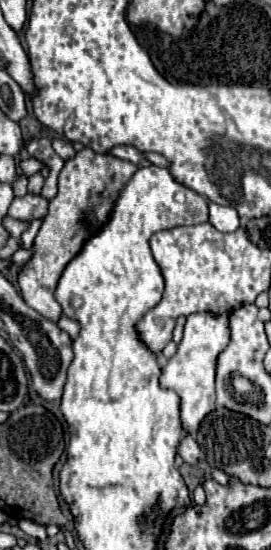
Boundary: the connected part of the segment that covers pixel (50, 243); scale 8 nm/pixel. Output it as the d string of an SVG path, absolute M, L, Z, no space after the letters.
M82 148L72 160L68 160L58 176L58 194L48 204L48 214L34 238L34 252L26 266L18 272L18 288L24 302L42 314L50 322L58 322L62 308L54 298L54 288L64 272L66 264L84 248L90 236L98 234L118 200L118 192L126 186L126 180L138 168L126 160L118 160L110 154L96 154L92 148Z

